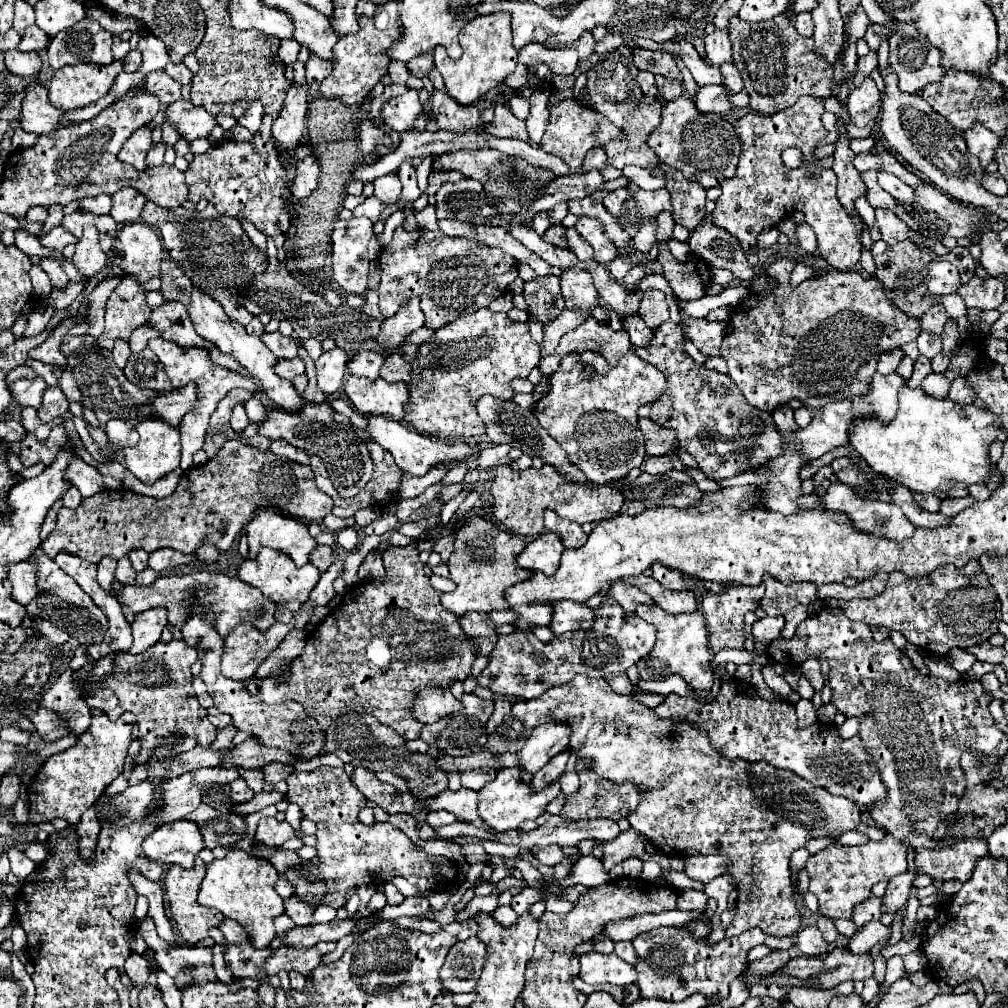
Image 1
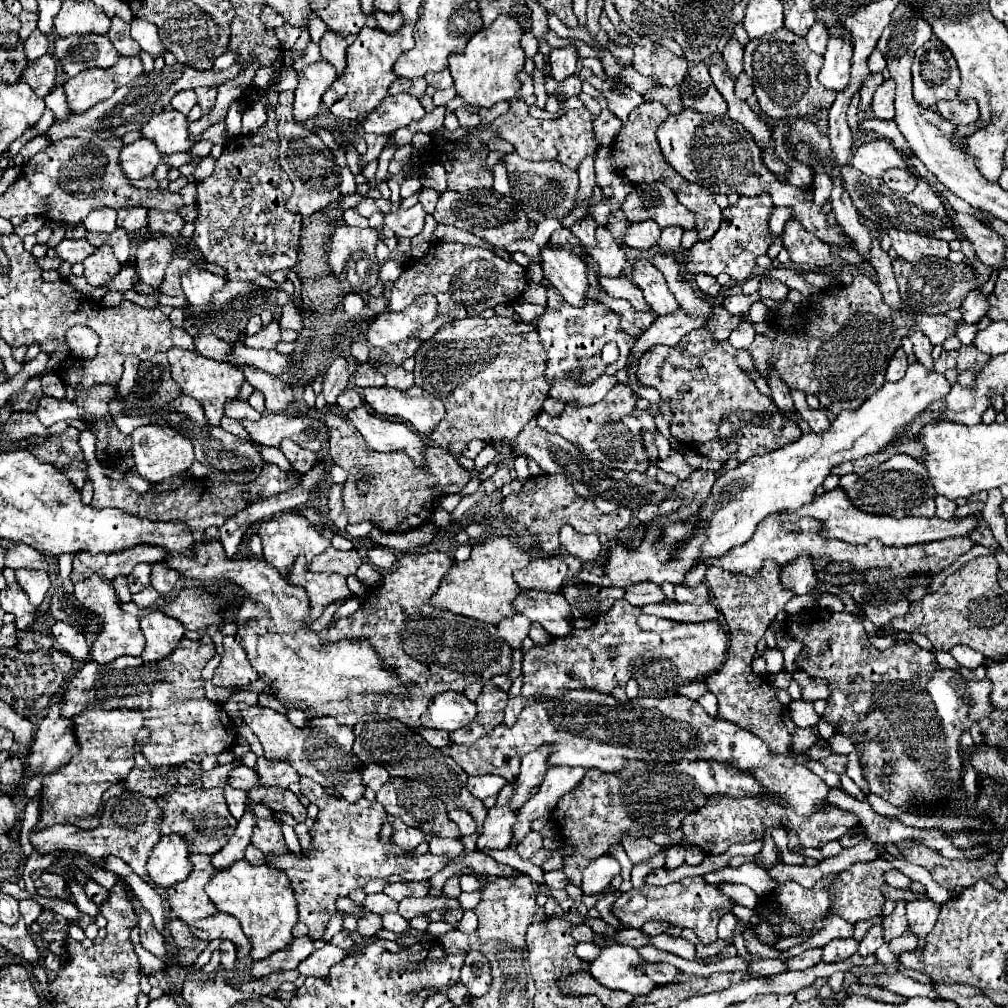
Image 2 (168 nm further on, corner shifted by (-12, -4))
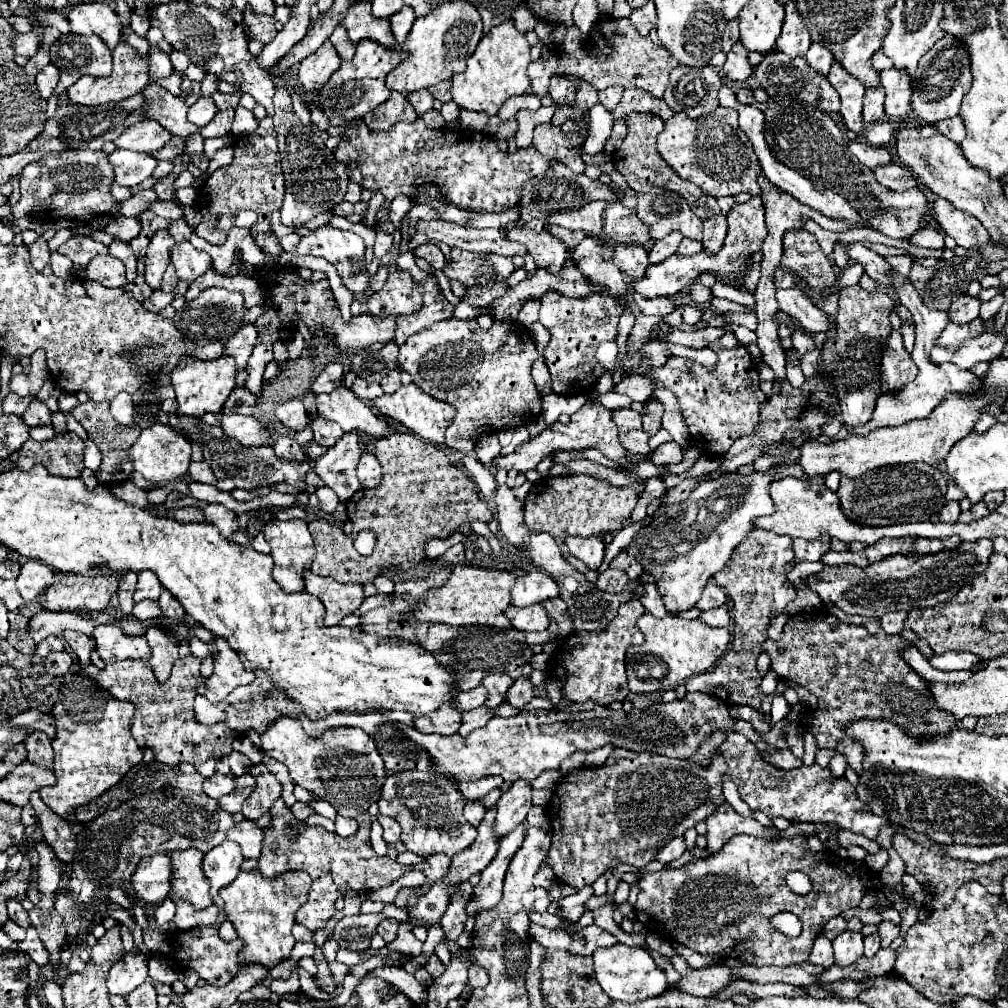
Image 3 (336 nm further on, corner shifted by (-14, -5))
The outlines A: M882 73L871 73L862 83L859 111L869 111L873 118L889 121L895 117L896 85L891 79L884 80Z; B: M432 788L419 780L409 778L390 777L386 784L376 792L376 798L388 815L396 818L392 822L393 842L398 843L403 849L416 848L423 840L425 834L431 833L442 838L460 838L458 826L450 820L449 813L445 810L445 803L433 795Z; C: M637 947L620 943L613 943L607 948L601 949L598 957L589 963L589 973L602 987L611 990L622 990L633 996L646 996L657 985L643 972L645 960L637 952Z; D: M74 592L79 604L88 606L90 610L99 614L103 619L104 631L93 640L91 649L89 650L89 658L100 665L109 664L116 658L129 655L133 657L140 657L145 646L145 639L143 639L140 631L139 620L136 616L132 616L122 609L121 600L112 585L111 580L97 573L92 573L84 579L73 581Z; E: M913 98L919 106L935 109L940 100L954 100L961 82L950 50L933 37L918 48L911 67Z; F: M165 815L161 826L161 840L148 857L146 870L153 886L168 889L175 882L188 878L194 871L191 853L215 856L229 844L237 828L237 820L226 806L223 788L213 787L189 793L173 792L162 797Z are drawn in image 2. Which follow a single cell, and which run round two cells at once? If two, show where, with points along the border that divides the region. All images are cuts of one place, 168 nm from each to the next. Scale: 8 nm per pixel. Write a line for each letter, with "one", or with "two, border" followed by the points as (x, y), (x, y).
A: two, border (885, 81), (874, 91), (868, 106), (869, 110)
B: two, border (396, 819), (401, 819), (410, 826), (419, 827), (425, 833)
C: one
D: one
E: one
F: two, border (161, 835), (171, 832), (183, 835), (190, 843), (189, 850), (191, 852)

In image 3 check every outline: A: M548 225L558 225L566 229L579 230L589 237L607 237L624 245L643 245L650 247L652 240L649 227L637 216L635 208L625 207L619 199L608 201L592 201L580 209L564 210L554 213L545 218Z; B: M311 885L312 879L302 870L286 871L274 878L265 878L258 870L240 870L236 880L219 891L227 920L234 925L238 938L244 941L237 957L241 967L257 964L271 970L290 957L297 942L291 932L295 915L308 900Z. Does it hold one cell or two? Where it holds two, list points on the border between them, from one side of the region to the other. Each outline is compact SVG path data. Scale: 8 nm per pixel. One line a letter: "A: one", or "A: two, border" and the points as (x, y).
A: two, border (609, 203), (603, 211), (602, 233), (604, 236)
B: one

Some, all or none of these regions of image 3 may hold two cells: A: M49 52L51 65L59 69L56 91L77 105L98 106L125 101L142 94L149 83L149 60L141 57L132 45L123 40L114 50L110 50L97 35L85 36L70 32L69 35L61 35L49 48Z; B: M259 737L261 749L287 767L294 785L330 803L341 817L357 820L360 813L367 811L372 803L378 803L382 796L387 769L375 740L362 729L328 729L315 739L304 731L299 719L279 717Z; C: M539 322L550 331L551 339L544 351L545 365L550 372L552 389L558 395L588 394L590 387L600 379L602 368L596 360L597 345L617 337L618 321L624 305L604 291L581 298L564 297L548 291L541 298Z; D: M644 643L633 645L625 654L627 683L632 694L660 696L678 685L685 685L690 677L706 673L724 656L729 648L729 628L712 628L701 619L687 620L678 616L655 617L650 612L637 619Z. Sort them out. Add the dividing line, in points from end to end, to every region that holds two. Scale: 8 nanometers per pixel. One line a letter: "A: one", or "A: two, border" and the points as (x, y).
A: two, border (113, 50), (112, 69), (107, 76), (80, 76), (66, 90), (65, 95)
B: one
C: one
D: one

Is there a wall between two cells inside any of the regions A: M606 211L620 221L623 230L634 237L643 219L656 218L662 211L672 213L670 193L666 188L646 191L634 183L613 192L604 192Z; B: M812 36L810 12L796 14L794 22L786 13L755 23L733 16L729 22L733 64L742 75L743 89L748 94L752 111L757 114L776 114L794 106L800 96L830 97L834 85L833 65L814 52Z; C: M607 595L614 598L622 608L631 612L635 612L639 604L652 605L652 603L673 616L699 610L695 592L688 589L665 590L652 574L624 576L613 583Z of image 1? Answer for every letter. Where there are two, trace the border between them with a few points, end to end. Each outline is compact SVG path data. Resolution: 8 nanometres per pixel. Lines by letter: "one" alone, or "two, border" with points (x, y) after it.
A: one
B: two, border (793, 22), (793, 26), (801, 35), (811, 37)
C: two, border (620, 579), (637, 587), (653, 602)

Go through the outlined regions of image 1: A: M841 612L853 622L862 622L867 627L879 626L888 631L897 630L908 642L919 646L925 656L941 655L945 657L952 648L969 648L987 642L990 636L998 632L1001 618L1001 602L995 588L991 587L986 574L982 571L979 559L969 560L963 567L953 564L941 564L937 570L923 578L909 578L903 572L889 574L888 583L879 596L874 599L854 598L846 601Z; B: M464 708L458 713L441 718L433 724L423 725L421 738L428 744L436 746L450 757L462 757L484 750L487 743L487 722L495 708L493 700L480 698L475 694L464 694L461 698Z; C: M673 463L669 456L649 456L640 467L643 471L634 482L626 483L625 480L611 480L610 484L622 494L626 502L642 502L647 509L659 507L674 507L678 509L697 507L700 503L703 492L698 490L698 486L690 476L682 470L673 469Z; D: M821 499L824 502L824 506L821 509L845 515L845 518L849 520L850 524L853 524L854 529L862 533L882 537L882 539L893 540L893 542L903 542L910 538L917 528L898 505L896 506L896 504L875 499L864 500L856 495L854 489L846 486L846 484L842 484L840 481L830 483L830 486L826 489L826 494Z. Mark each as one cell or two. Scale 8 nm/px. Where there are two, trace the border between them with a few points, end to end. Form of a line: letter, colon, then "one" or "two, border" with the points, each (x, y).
A: one
B: one
C: two, border (673, 469), (659, 474), (643, 471)
D: one

